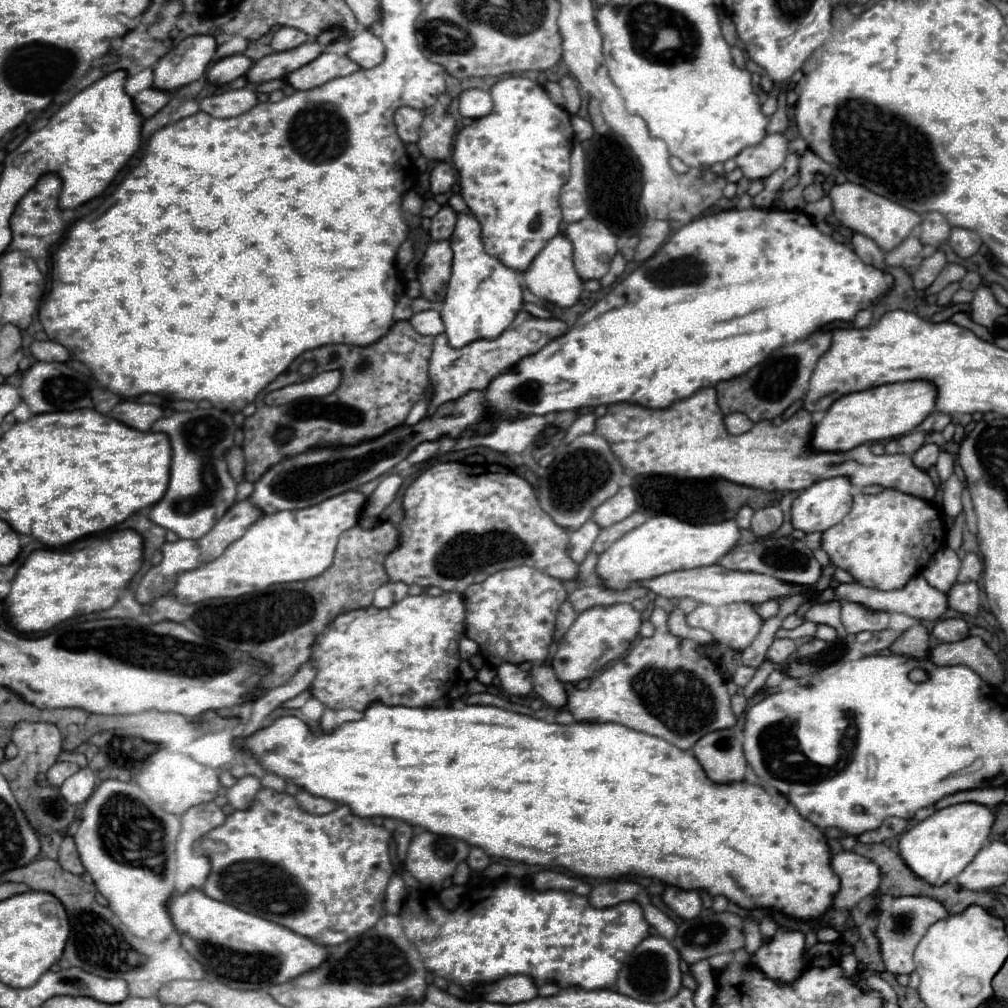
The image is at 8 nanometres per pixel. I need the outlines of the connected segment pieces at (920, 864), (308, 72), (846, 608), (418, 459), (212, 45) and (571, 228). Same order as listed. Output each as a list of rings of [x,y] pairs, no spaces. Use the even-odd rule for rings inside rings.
[[[968,801],[944,807],[902,835],[902,859],[906,861],[906,865],[910,865],[910,869],[914,869],[914,873],[918,873],[918,877],[928,881],[930,885],[944,885],[946,881],[952,881],[958,873],[962,873],[962,869],[984,847],[994,819],[994,811],[980,803]]]
[[[326,51],[312,63],[304,65],[302,69],[296,69],[294,73],[286,75],[286,83],[298,91],[306,91],[306,89],[324,85],[330,79],[350,75],[358,69],[360,67],[354,61],[350,61],[346,55],[336,55],[332,51]]]
[[[844,603],[842,605],[842,625],[848,633],[856,635],[860,631],[884,631],[888,629],[890,615],[888,613],[874,613],[858,603]]]
[[[440,437],[438,441],[424,441],[424,443],[420,443],[420,445],[406,457],[406,461],[412,463],[412,465],[416,465],[416,463],[424,463],[424,461],[432,459],[432,457],[438,453],[440,443],[442,443],[444,439],[446,439],[446,437]]]
[[[194,35],[168,51],[154,67],[154,89],[174,91],[200,79],[216,55],[216,41],[210,35]]]
[[[592,217],[576,221],[576,223],[570,223],[564,229],[564,237],[574,245],[574,269],[578,271],[578,277],[582,281],[602,279],[608,273],[610,259],[614,257],[618,247],[616,247],[616,235],[604,223],[600,223],[600,221],[592,219]]]

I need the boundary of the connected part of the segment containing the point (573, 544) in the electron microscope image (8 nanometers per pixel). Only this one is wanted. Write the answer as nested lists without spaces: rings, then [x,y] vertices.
[[[592,517],[586,521],[586,525],[576,529],[574,533],[570,533],[570,545],[568,545],[570,559],[576,563],[582,563],[586,559],[586,555],[590,553],[590,547],[596,541],[598,533],[600,533],[600,527],[594,525]]]

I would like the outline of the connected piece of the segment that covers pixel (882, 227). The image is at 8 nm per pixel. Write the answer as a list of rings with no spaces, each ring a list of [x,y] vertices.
[[[842,183],[842,185],[832,185],[828,193],[832,201],[832,215],[852,233],[860,233],[872,241],[878,243],[882,251],[892,251],[896,249],[910,233],[912,229],[922,221],[922,217],[916,211],[910,211],[886,197],[880,197],[872,193],[870,189],[856,185],[856,183]]]

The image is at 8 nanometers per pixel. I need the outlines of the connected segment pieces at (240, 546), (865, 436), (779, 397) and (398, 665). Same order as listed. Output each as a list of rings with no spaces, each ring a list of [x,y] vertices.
[[[346,491],[318,505],[262,515],[218,559],[178,575],[174,595],[182,603],[200,603],[218,597],[239,597],[263,591],[274,583],[306,581],[324,573],[334,557],[338,535],[356,527],[366,505],[366,495]]]
[[[904,381],[840,397],[814,427],[814,445],[826,451],[846,451],[862,443],[870,445],[900,437],[916,429],[936,407],[938,389],[930,381]]]
[[[816,331],[810,337],[806,337],[804,341],[786,343],[780,349],[776,349],[774,353],[770,353],[766,357],[766,361],[762,361],[748,373],[734,377],[730,381],[718,383],[716,393],[718,393],[718,405],[720,405],[722,413],[728,415],[728,413],[738,411],[738,413],[748,415],[754,423],[782,415],[782,411],[786,407],[790,407],[794,401],[798,401],[806,395],[808,381],[810,381],[810,375],[814,371],[818,357],[830,347],[830,339],[832,339],[830,335],[832,335],[830,331]]]
[[[444,593],[440,597],[416,595],[404,597],[400,603],[388,609],[356,609],[350,613],[338,615],[328,627],[326,633],[318,637],[318,645],[312,653],[312,663],[318,667],[316,679],[312,683],[312,695],[317,700],[309,700],[309,719],[314,720],[314,707],[322,713],[324,708],[348,710],[347,721],[357,721],[372,703],[382,705],[410,705],[410,707],[428,707],[434,701],[442,699],[454,685],[460,655],[458,643],[464,635],[464,601],[460,593]]]

